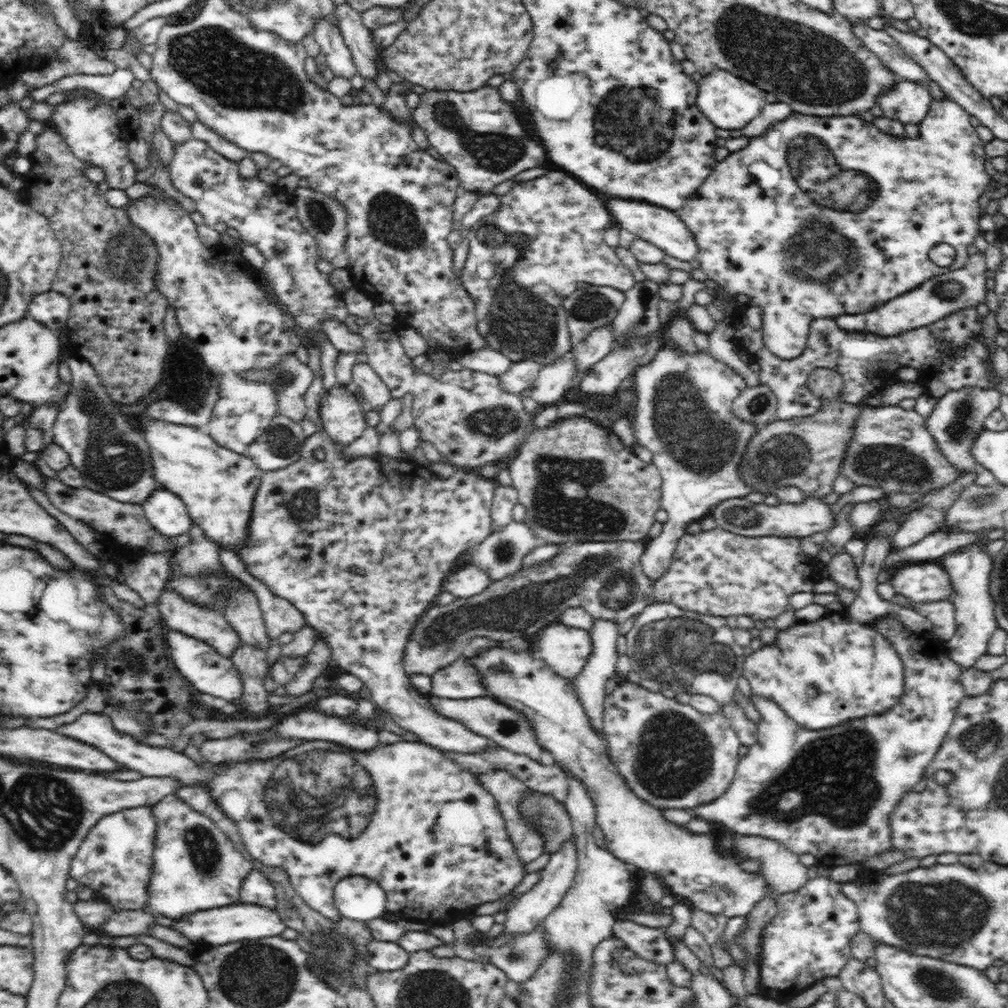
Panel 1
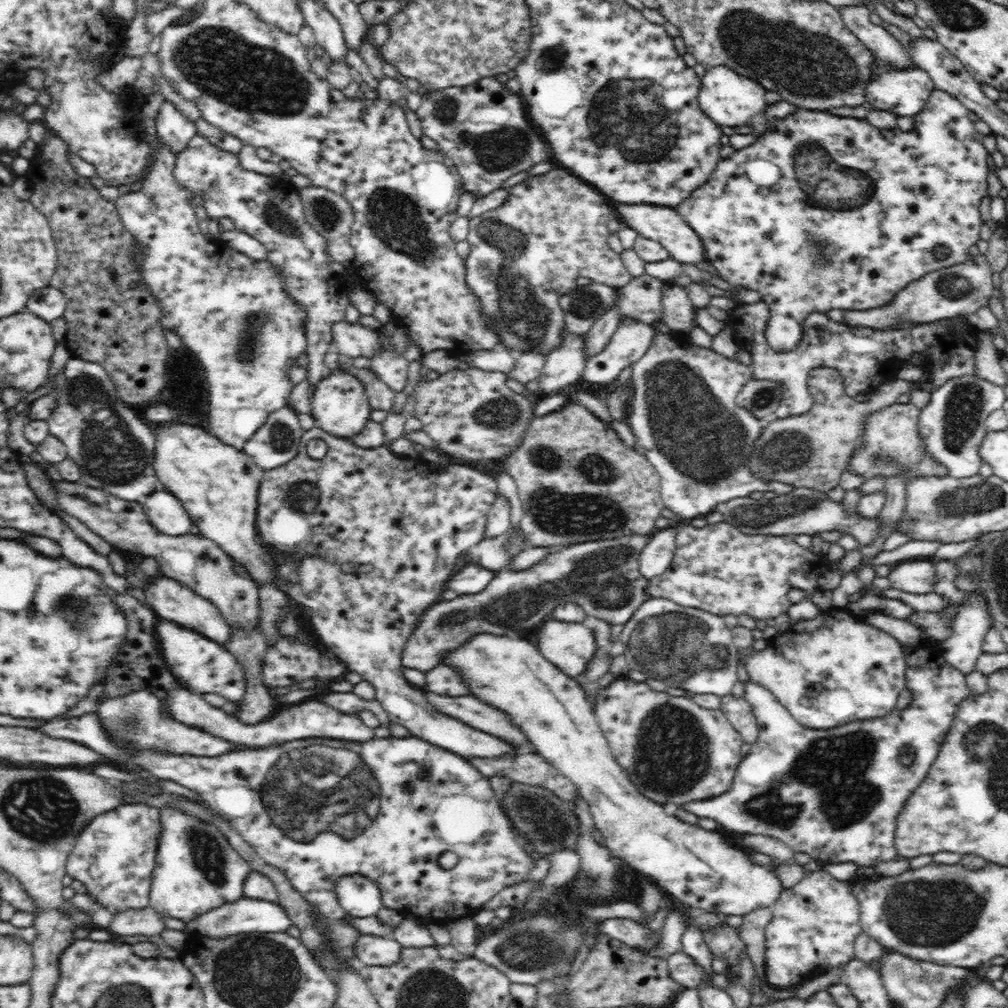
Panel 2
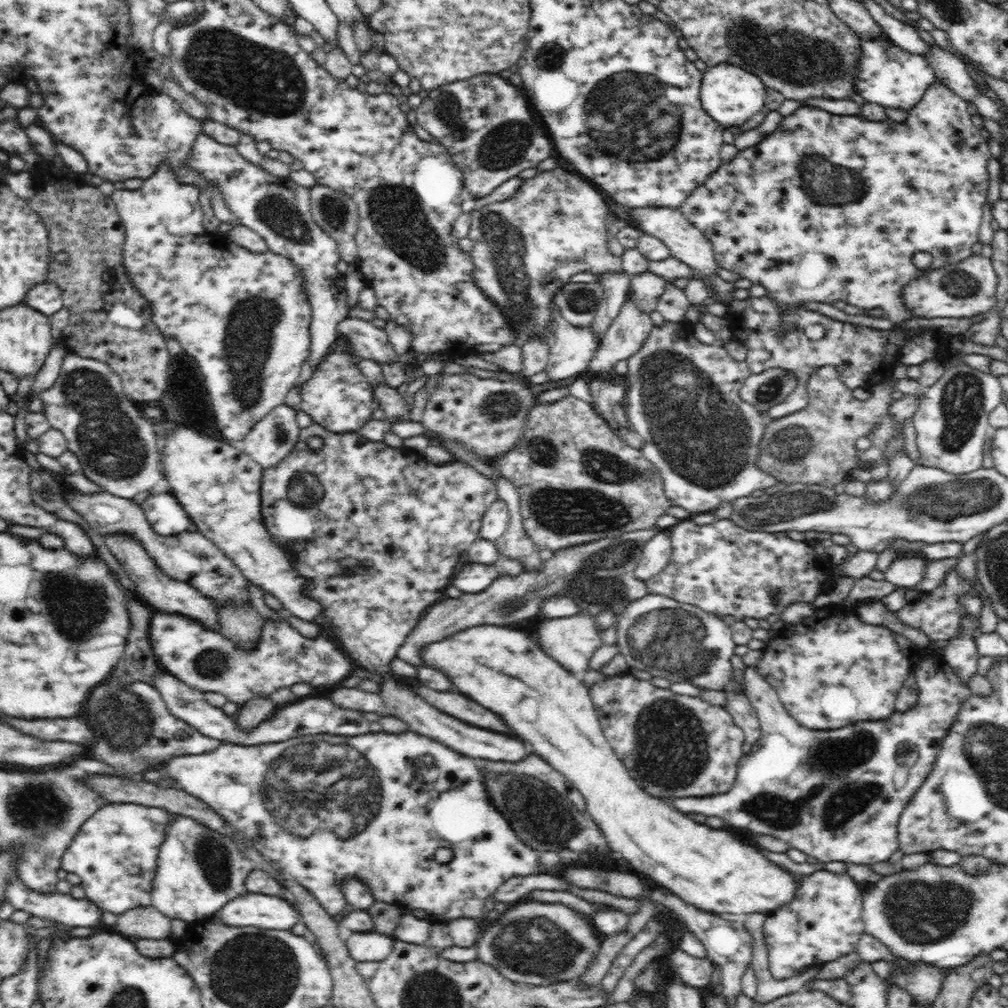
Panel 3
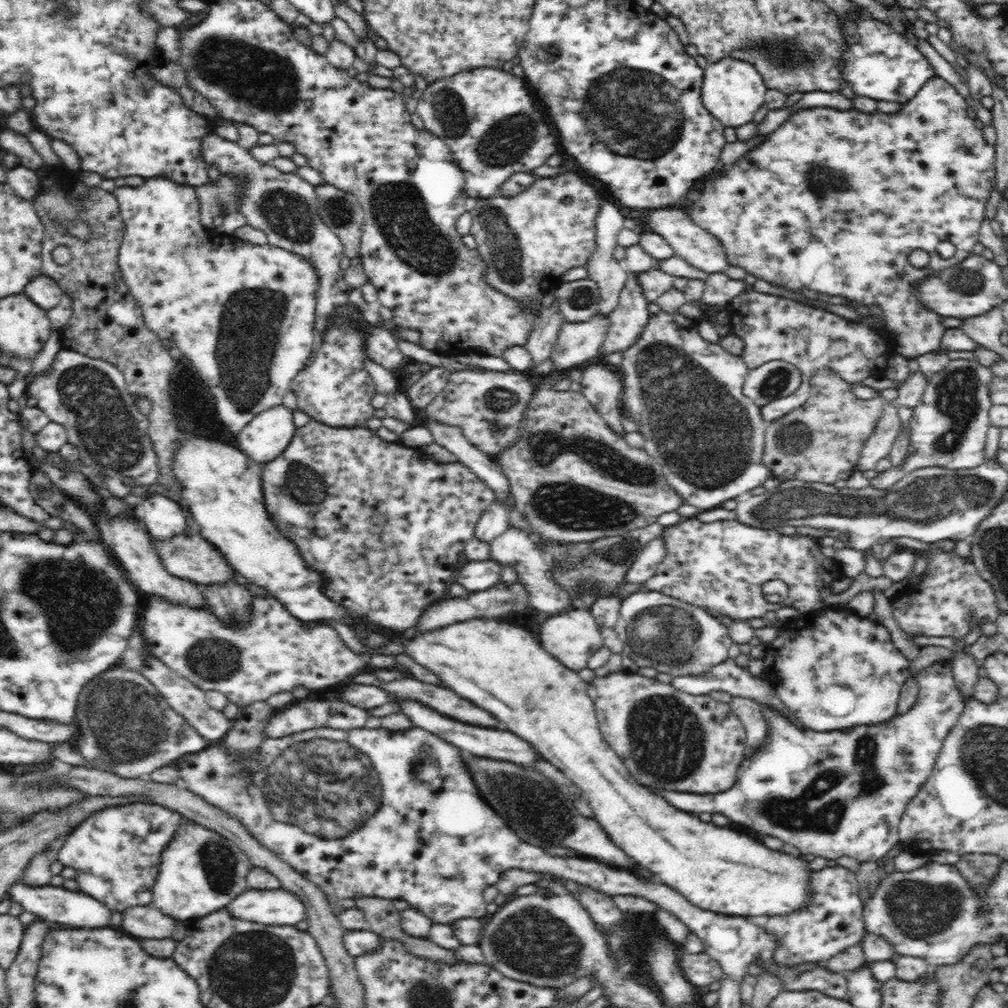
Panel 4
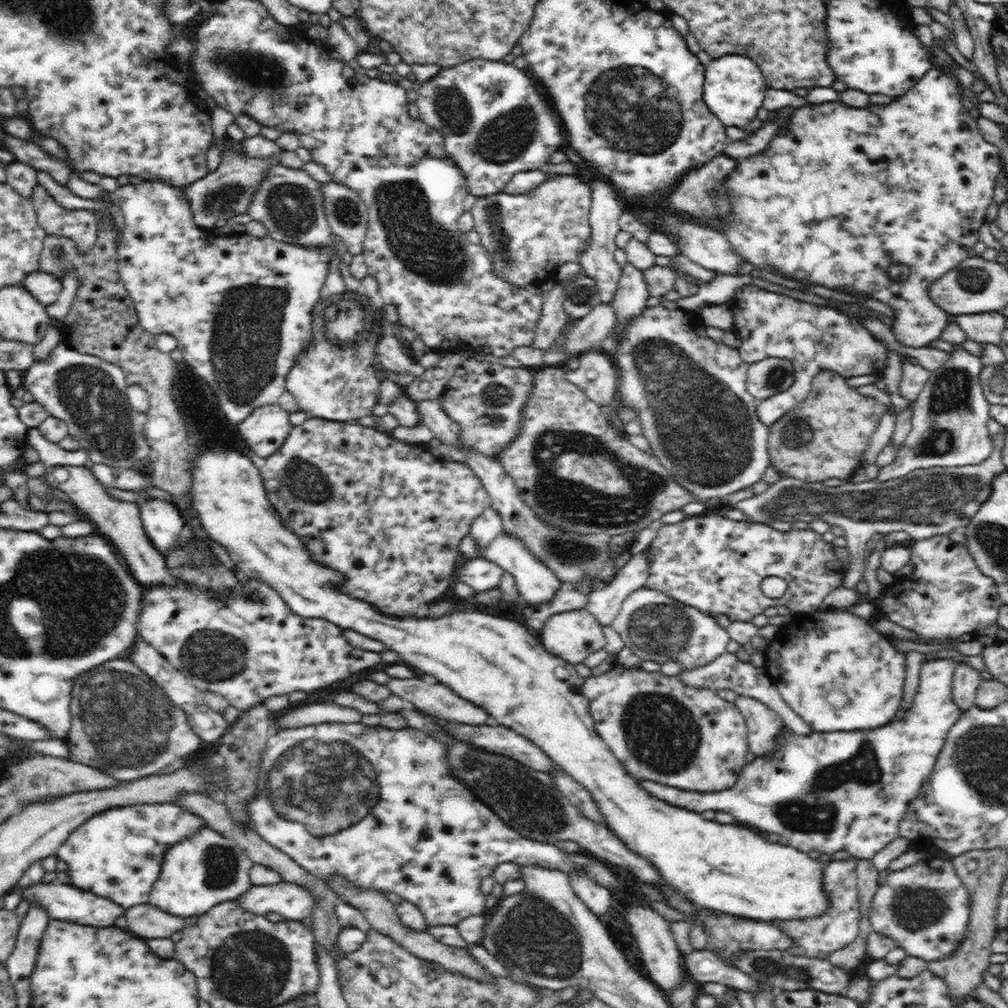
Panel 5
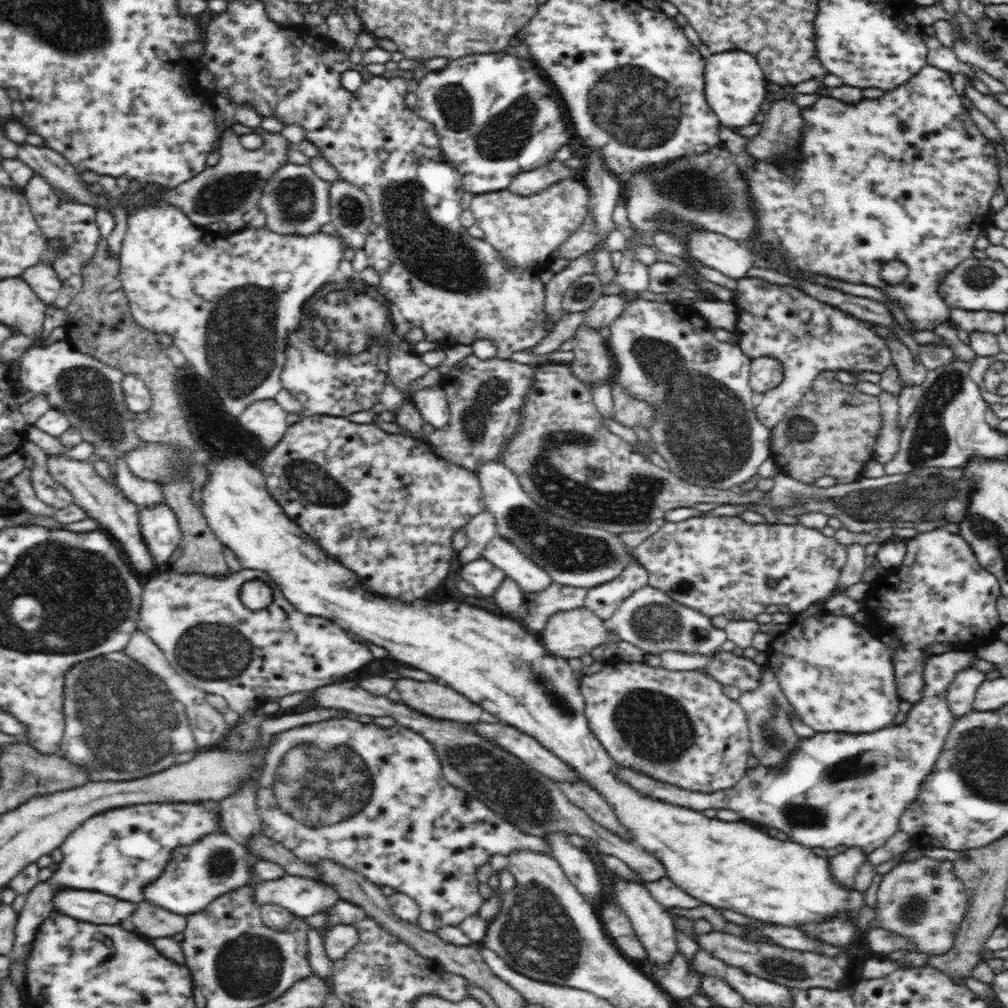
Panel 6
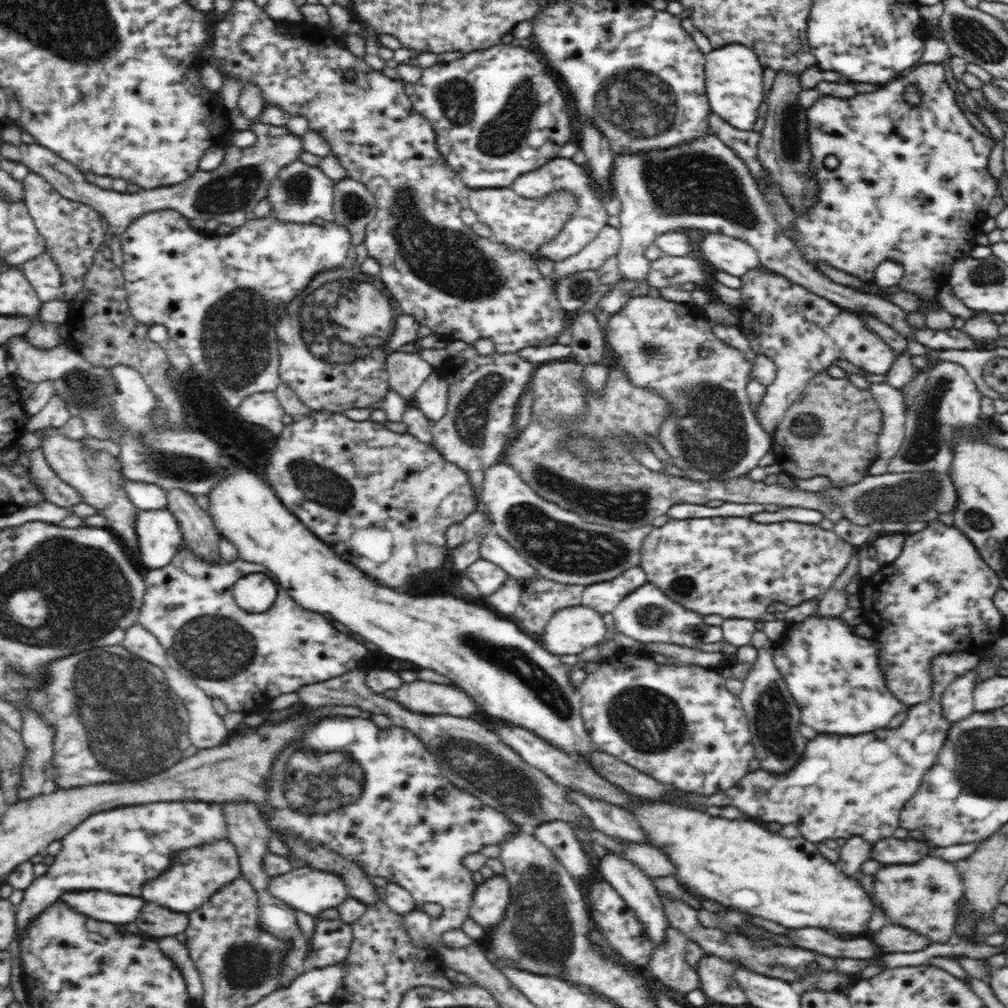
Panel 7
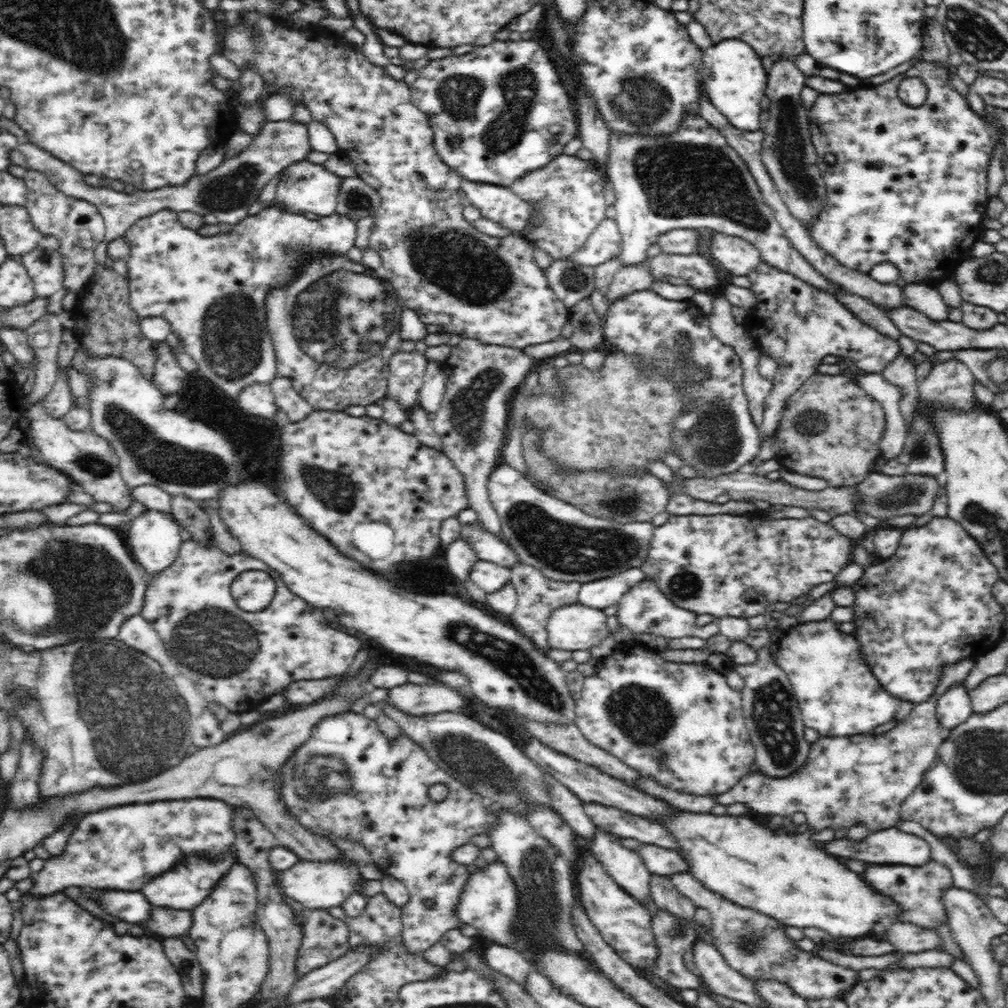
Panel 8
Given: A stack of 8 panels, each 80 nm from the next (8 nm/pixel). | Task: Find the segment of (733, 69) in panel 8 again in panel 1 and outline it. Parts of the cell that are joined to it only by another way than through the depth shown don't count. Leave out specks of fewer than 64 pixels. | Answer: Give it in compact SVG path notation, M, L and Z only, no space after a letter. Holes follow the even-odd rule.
M719 69L703 77L700 81L696 105L712 122L712 125L716 126L716 129L741 130L762 112L762 108L766 106L766 94L760 88L756 88L754 84L740 80L740 78L732 76L730 72Z

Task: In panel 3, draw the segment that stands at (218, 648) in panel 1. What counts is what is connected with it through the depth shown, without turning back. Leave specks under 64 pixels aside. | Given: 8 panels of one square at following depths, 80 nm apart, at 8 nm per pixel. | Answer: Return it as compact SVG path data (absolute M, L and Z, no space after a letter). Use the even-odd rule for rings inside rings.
M106 534L105 542L112 555L118 559L126 574L136 586L138 597L145 598L146 602L152 605L156 611L182 615L202 623L201 625L208 630L220 631L216 604L200 591L196 591L190 584L174 581L171 577L164 574L156 565L156 562L154 562L154 559L144 551L142 544L138 543L134 537L130 537L129 534Z

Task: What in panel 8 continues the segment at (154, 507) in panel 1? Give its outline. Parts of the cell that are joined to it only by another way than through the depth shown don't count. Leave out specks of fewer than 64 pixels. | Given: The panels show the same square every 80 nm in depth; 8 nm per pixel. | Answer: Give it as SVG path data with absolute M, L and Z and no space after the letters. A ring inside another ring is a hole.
M153 510L143 512L138 518L129 522L124 539L132 556L149 575L147 578L156 578L156 574L168 569L168 566L171 566L178 558L183 543L180 528L175 518L170 517L170 514Z

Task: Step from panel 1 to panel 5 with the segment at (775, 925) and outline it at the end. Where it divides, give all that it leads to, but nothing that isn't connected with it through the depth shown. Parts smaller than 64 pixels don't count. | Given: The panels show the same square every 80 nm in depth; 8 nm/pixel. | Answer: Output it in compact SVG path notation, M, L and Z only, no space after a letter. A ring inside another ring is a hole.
M852 856L848 860L826 862L823 889L829 900L829 905L822 914L805 919L777 920L772 922L791 938L793 943L790 948L787 948L787 952L796 956L807 956L808 958L824 960L832 952L843 949L856 940L861 917L860 908L858 907L858 891L856 890L857 860L858 858Z

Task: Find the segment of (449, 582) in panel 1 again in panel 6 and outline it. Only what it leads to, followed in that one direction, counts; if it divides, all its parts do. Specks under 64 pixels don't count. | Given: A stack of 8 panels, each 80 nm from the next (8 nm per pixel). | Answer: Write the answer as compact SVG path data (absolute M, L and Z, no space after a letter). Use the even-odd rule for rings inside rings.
M483 557L468 562L460 570L462 580L472 584L479 596L493 596L506 578L505 573Z

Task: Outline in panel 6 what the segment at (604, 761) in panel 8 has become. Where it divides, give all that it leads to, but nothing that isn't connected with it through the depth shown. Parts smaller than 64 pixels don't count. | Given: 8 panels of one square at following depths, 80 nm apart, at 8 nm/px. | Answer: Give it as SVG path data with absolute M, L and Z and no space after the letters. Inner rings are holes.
M956 649L953 651L948 651L946 653L941 653L937 655L931 655L926 658L927 661L924 663L924 694L922 698L915 702L911 709L907 712L906 719L902 724L890 725L888 728L883 728L880 730L872 731L871 733L858 733L858 734L832 734L832 733L818 733L808 740L802 740L800 746L795 748L789 755L788 760L779 767L767 767L758 763L754 768L749 768L744 776L740 779L738 784L734 785L734 788L730 790L719 790L715 793L701 793L692 792L691 790L682 790L681 788L676 788L676 786L670 786L670 784L664 784L664 782L658 782L658 780L652 780L652 777L644 775L643 773L634 772L631 768L624 768L622 765L617 763L618 772L616 772L616 777L622 779L624 783L632 786L633 789L639 790L640 794L648 796L650 798L655 798L664 802L669 802L670 804L677 804L684 808L689 808L692 810L708 810L708 808L728 808L728 810L734 810L740 818L744 820L750 820L750 822L758 822L758 824L764 824L764 826L770 826L770 828L776 828L776 830L782 830L784 834L788 834L788 838L792 842L800 842L802 846L808 846L808 848L836 848L836 846L847 846L847 848L852 848L852 846L857 846L860 850L863 850L866 855L870 852L874 852L876 848L884 846L891 836L894 836L894 832L899 830L899 821L902 813L907 809L907 806L912 802L916 796L918 796L921 785L927 778L928 774L935 770L935 764L939 759L941 750L943 749L948 732L950 732L952 724L956 718L954 714L950 711L948 707L948 701L946 694L948 693L948 688L952 685L952 682L956 674L962 672L962 669L966 669L971 666L974 658L974 653L968 650Z

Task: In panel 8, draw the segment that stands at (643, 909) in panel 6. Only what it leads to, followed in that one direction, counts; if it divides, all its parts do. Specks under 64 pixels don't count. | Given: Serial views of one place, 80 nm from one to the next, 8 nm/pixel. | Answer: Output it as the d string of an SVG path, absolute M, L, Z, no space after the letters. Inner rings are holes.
M600 827L592 836L591 853L599 860L604 870L622 889L627 890L632 898L639 900L651 916L656 912L657 904L650 895L650 874L642 857L634 850L618 844L615 834L608 833Z

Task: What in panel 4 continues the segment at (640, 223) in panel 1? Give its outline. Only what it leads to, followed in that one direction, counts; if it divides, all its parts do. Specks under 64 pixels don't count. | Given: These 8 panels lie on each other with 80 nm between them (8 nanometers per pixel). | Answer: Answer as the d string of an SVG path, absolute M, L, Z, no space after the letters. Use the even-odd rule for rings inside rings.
M670 207L650 210L646 214L646 225L643 232L656 233L662 236L673 248L673 256L683 258L702 272L708 274L722 273L730 265L727 264L727 255L722 243L703 227L698 226L682 209Z

